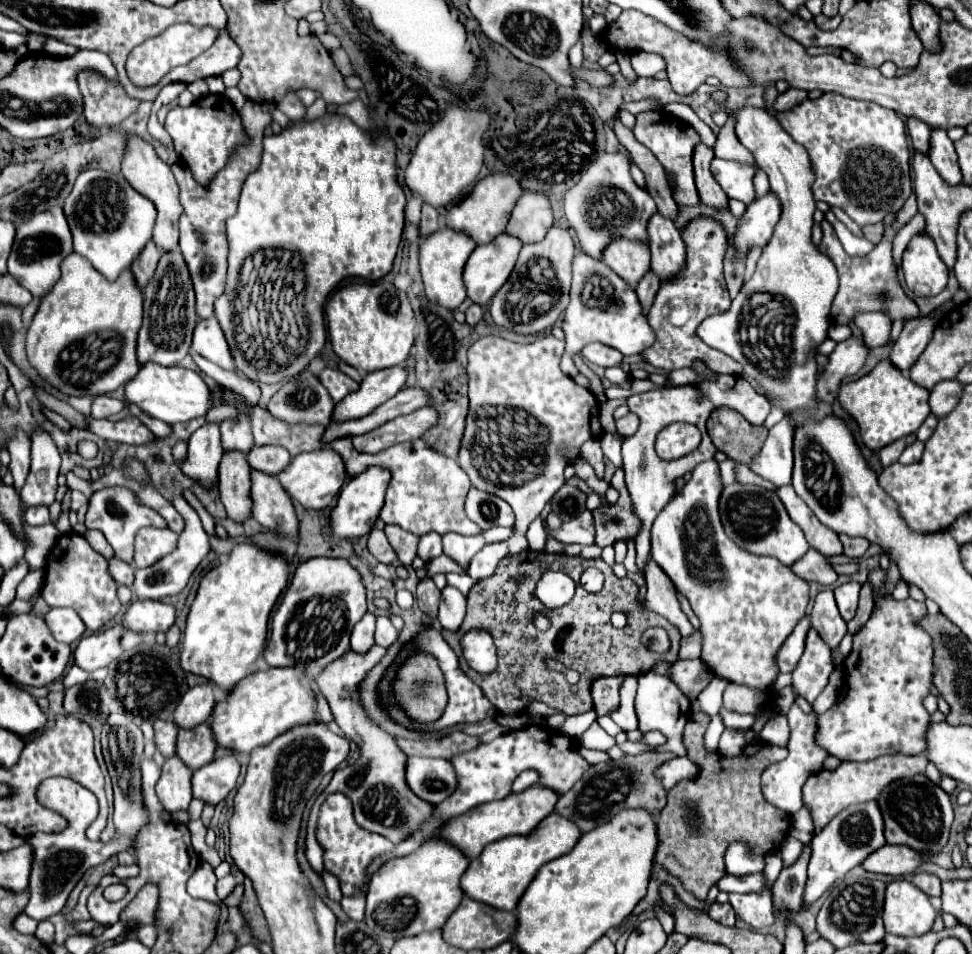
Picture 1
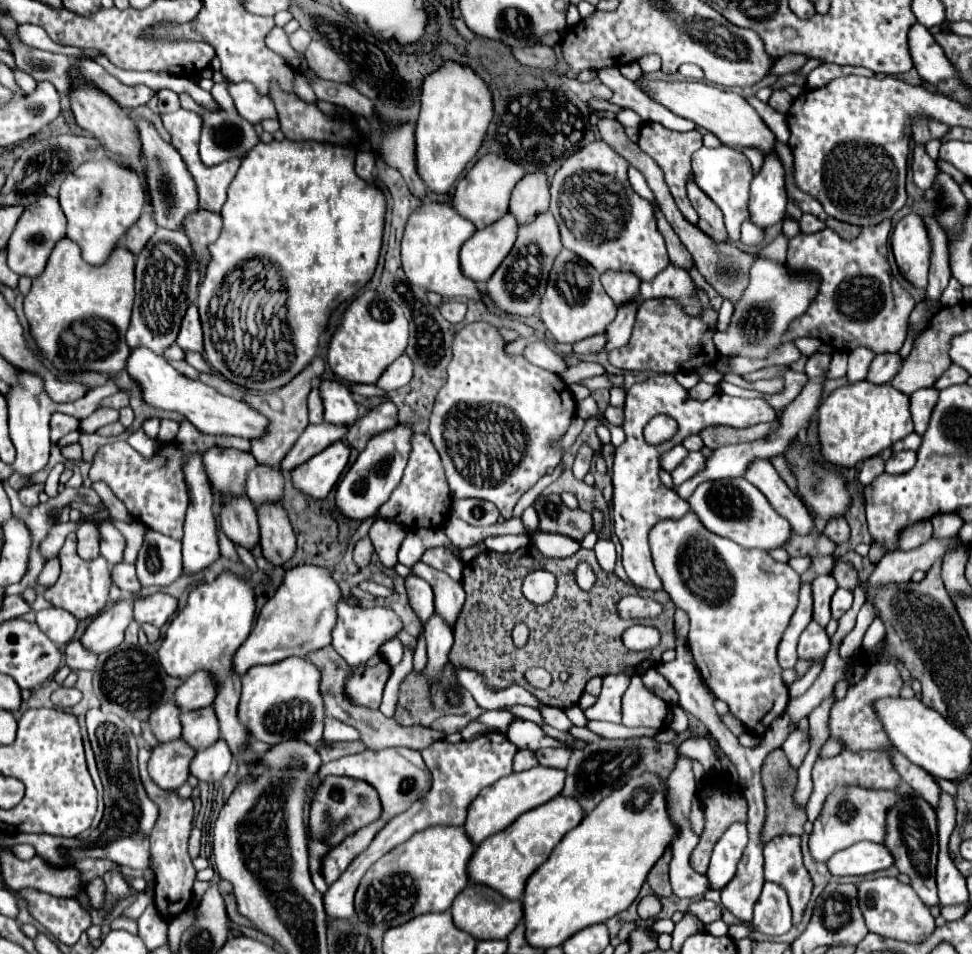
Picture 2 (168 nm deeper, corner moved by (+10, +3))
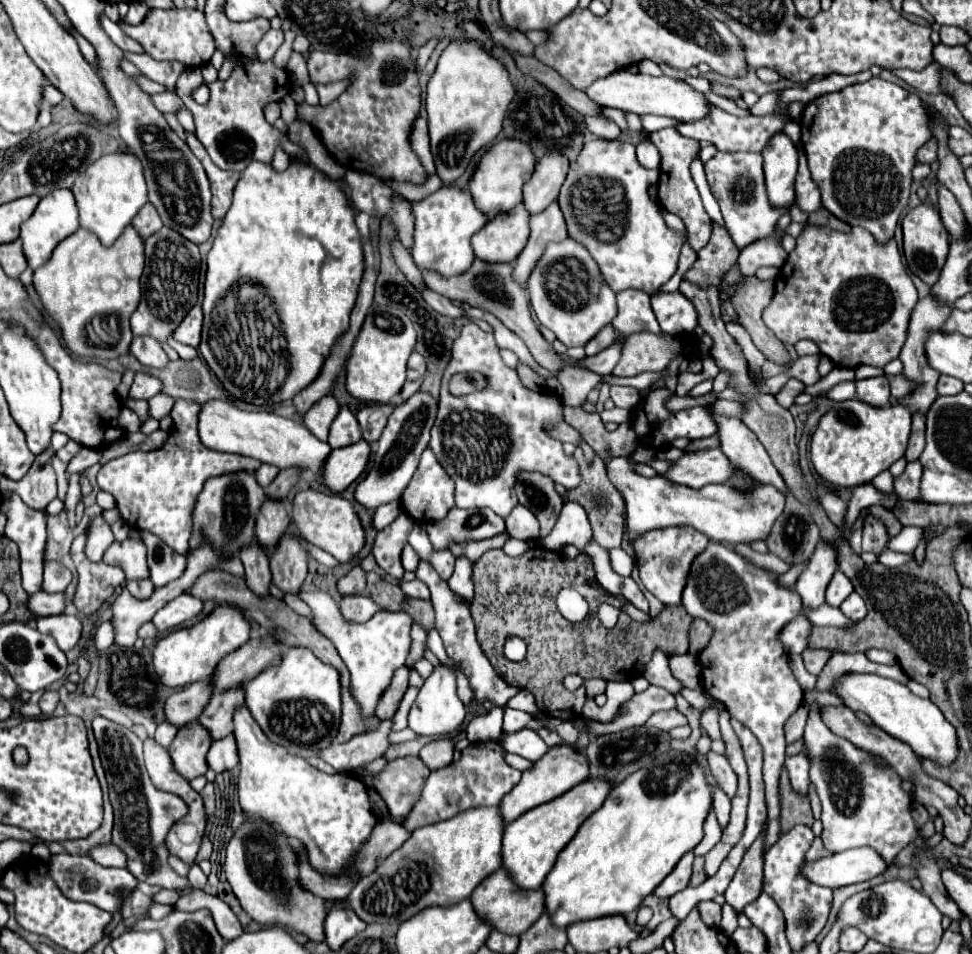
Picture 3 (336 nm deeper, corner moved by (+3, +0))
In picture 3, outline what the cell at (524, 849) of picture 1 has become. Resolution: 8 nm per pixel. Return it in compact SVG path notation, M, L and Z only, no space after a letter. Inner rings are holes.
M601 779L595 781L583 781L575 785L571 791L563 793L561 797L555 797L553 801L539 805L531 809L529 813L521 815L513 823L505 825L503 831L503 869L509 873L509 877L521 887L521 889L539 889L555 865L555 859L559 851L573 839L581 823L593 815L605 801L609 793L609 783L601 783Z

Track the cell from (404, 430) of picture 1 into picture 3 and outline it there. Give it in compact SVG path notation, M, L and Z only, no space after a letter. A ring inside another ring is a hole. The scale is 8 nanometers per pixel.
M373 403L373 405L363 407L357 413L357 421L361 425L363 439L367 443L375 443L381 437L391 413L393 413L393 405L391 403Z

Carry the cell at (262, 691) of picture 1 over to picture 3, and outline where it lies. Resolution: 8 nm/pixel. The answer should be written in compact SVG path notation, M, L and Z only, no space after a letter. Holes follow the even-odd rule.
M285 649L279 667L267 667L245 687L245 705L263 733L287 749L293 743L319 751L329 747L341 721L341 685L339 673L321 663L309 649Z

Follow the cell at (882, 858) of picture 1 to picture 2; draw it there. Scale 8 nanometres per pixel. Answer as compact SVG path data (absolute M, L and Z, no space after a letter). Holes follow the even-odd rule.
M858 842L844 850L838 850L828 862L828 872L834 876L864 876L884 868L890 868L894 858L884 844Z

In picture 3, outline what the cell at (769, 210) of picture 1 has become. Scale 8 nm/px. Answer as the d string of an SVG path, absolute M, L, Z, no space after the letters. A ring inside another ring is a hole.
M777 133L763 149L763 171L765 171L769 203L773 203L773 207L791 207L795 201L793 183L795 183L795 175L797 175L797 149L785 133Z

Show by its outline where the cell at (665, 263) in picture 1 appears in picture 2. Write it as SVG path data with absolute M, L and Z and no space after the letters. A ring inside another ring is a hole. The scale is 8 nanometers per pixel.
M668 264L668 268L654 280L640 284L640 298L670 298L682 308L684 314L694 318L700 316L704 310L690 274L680 272L672 264Z

